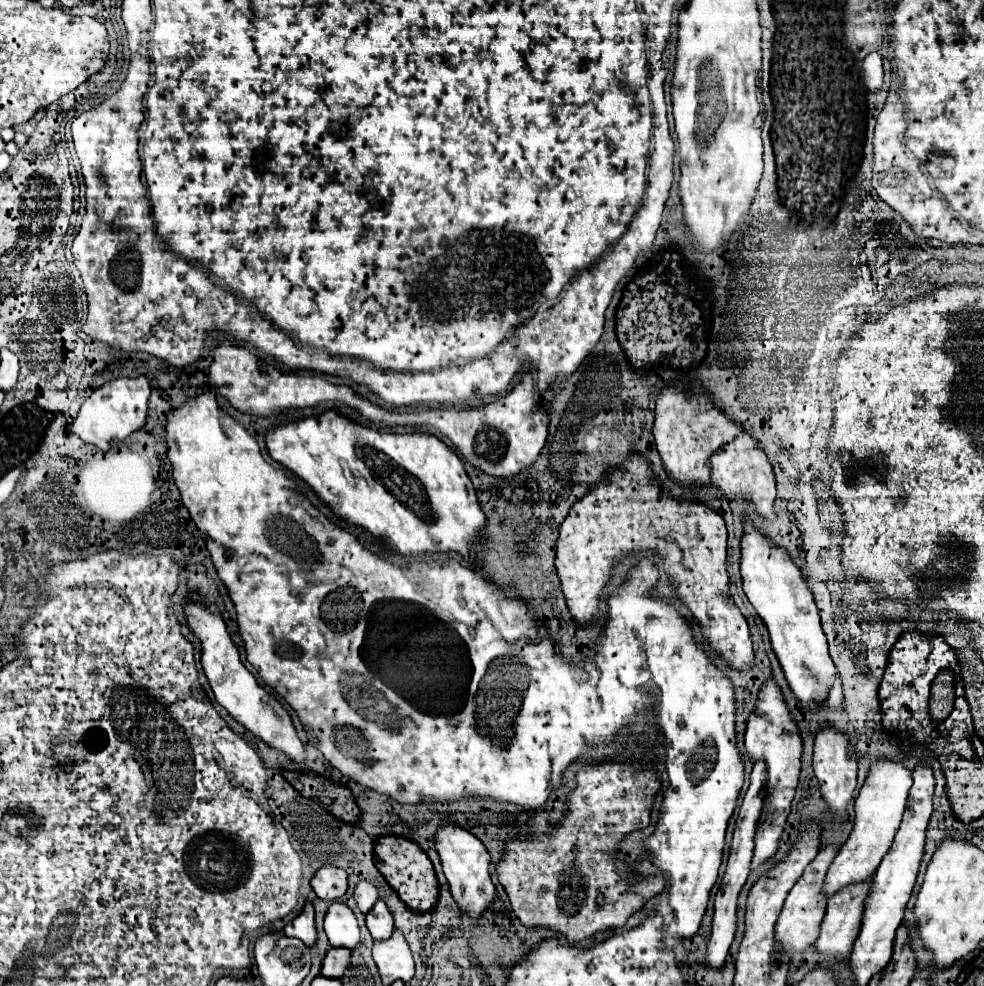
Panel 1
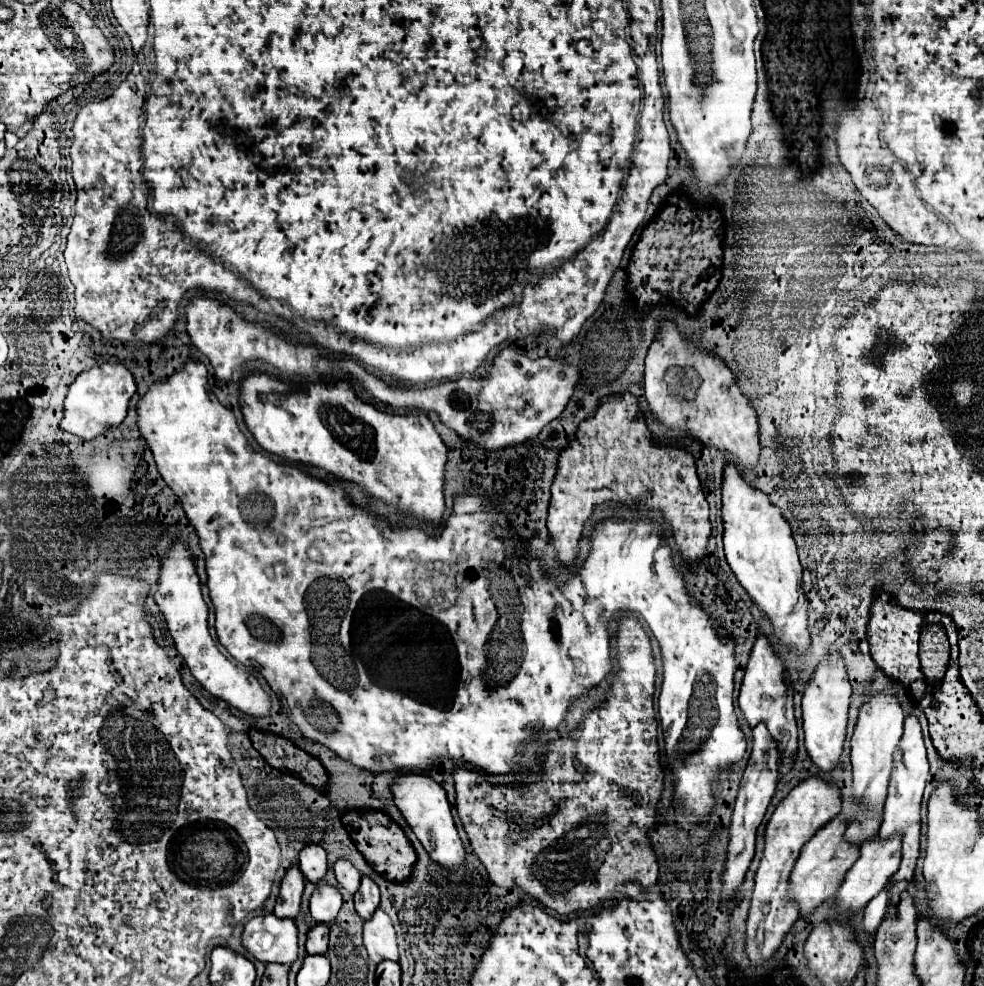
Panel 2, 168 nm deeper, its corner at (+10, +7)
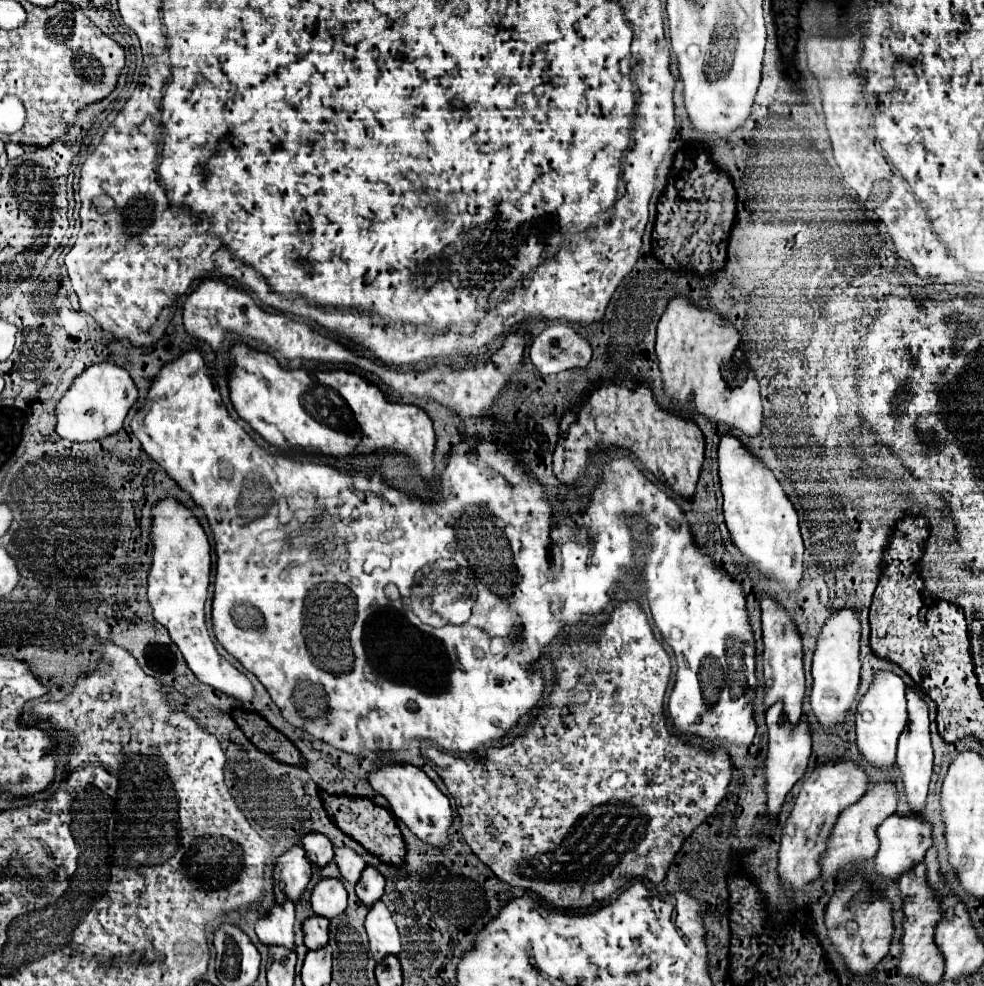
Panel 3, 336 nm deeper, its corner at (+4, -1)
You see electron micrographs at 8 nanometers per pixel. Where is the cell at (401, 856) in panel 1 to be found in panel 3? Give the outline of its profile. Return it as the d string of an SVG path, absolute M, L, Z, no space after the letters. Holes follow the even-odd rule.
M320 793L320 795L324 801L324 809L328 811L330 819L340 827L340 831L344 831L348 837L358 841L372 855L380 857L380 861L390 863L390 865L402 865L404 863L406 843L404 843L400 829L398 829L390 811L374 805L370 799L364 799L364 797L358 797L358 799L356 797L332 797L328 793ZM342 805L348 805L348 807L342 809Z

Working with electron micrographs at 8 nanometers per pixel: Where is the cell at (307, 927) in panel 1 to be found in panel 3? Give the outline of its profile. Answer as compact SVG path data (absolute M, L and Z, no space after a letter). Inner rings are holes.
M292 847L282 857L278 857L274 867L274 879L276 879L276 901L282 905L284 901L296 903L306 885L310 883L310 863L304 855L302 847Z

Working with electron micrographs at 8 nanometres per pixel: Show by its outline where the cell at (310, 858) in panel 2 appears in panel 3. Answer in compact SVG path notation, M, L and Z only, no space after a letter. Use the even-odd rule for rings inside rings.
M320 833L304 835L302 845L304 845L310 865L314 865L314 867L326 867L334 859L334 847L332 847L330 839Z

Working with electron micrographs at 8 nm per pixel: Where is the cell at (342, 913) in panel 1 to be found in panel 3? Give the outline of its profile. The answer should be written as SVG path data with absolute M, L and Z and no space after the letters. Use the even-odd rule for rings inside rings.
M322 879L312 891L312 909L316 915L332 919L346 911L348 895L338 879Z

